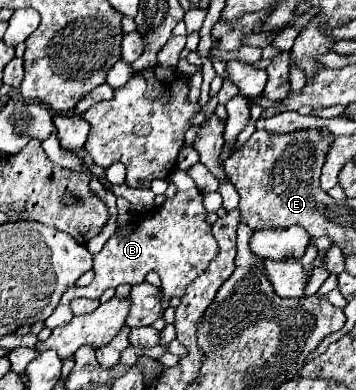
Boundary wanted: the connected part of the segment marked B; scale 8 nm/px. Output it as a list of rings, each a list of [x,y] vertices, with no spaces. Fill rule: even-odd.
[[[192,187],[188,191],[178,191],[172,199],[158,209],[146,211],[140,217],[136,215],[128,225],[120,225],[116,233],[106,241],[100,253],[94,255],[94,281],[88,287],[72,287],[62,297],[62,305],[68,305],[72,299],[88,297],[100,299],[106,289],[116,289],[118,285],[138,285],[146,281],[150,271],[156,271],[161,279],[162,309],[168,309],[168,297],[181,298],[187,286],[206,267],[212,257],[218,253],[218,243],[206,225],[206,209],[202,205],[202,193]],[[138,221],[142,221],[138,225]]]

